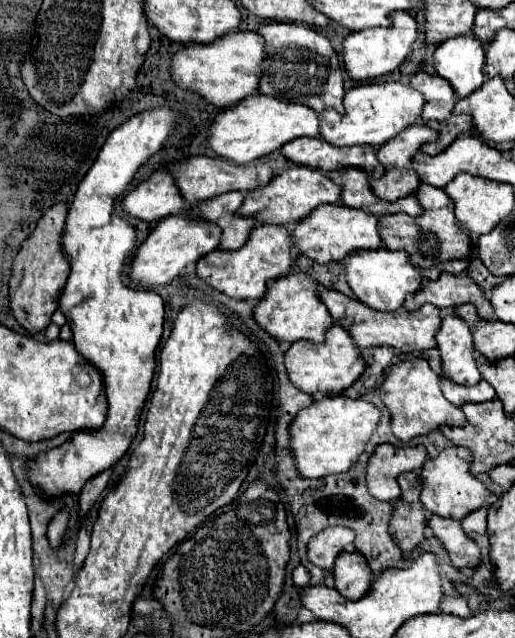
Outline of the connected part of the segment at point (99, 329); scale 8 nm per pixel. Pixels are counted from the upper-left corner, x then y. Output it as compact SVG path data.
M156 108L156 110L132 116L128 122L124 122L114 132L110 132L96 162L84 176L84 180L78 184L74 200L68 208L66 226L64 226L66 232L62 234L62 250L70 260L70 276L68 276L68 282L58 300L58 308L62 310L62 314L66 316L66 320L72 328L72 342L74 342L76 350L80 350L84 360L92 362L92 366L96 366L102 374L104 392L108 398L108 414L106 414L104 426L100 430L74 432L64 442L64 446L58 446L56 450L48 450L48 454L40 454L40 458L36 458L36 462L32 462L32 466L28 466L28 482L32 482L32 486L40 486L40 490L44 490L44 494L48 494L48 498L80 494L80 490L84 488L84 484L90 478L112 468L126 454L132 438L138 432L140 410L150 394L152 376L156 370L156 348L162 338L164 302L156 292L132 290L132 288L126 288L120 280L122 264L124 264L126 256L132 254L132 250L136 246L136 232L134 232L132 224L128 224L124 218L120 218L116 214L114 200L120 194L124 194L124 190L132 182L138 168L162 148L164 140L174 130L176 118L178 118L178 114L172 112L170 108Z

